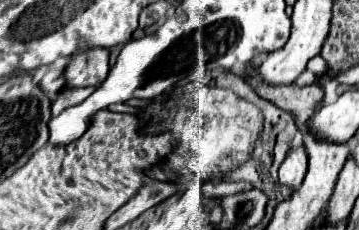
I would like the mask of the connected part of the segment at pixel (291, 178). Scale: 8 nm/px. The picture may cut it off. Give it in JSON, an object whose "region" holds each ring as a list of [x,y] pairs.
{"region":[[[293,148],[279,168],[279,182],[289,188],[299,188],[307,174],[307,152],[305,148]]]}

